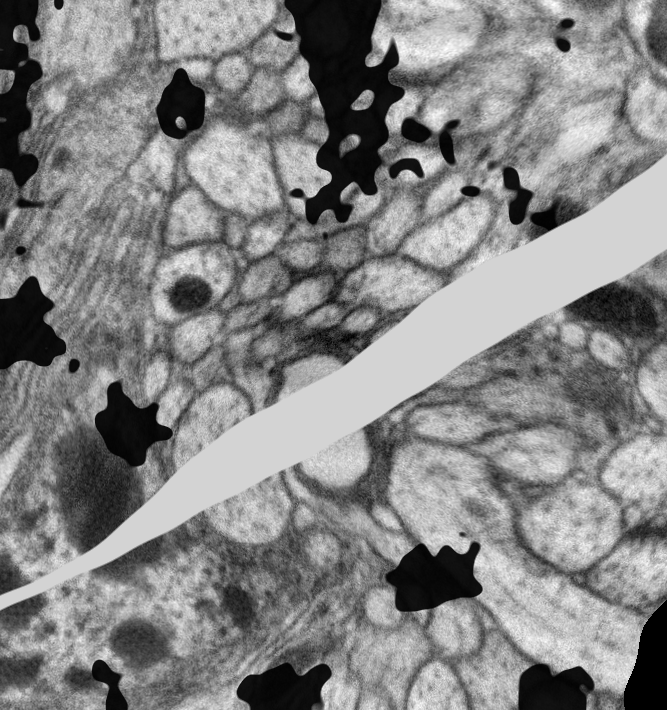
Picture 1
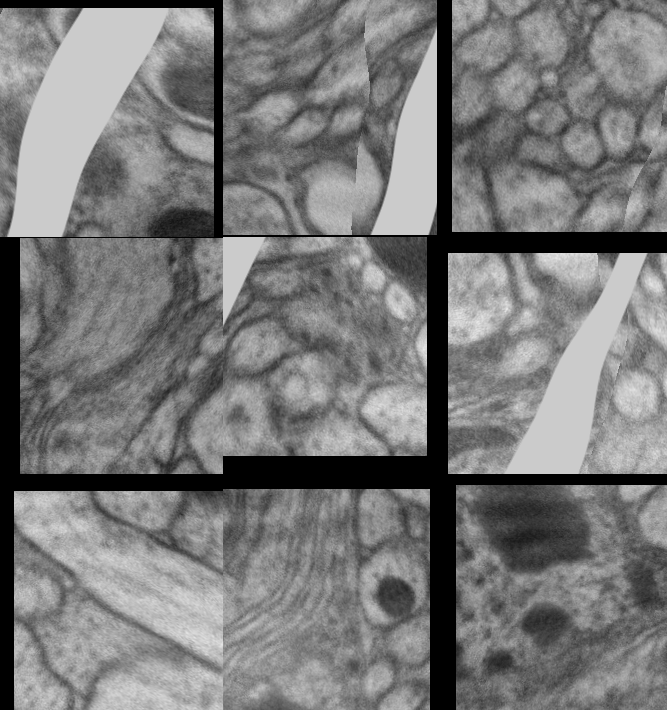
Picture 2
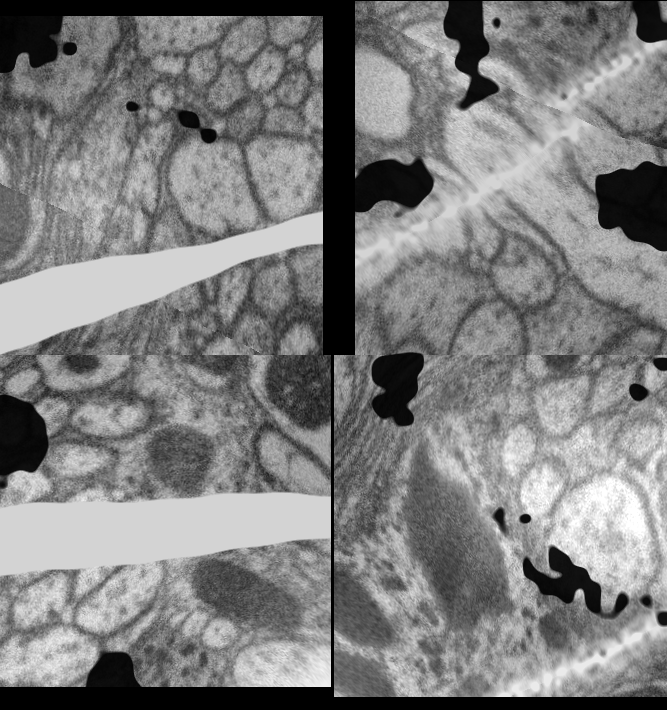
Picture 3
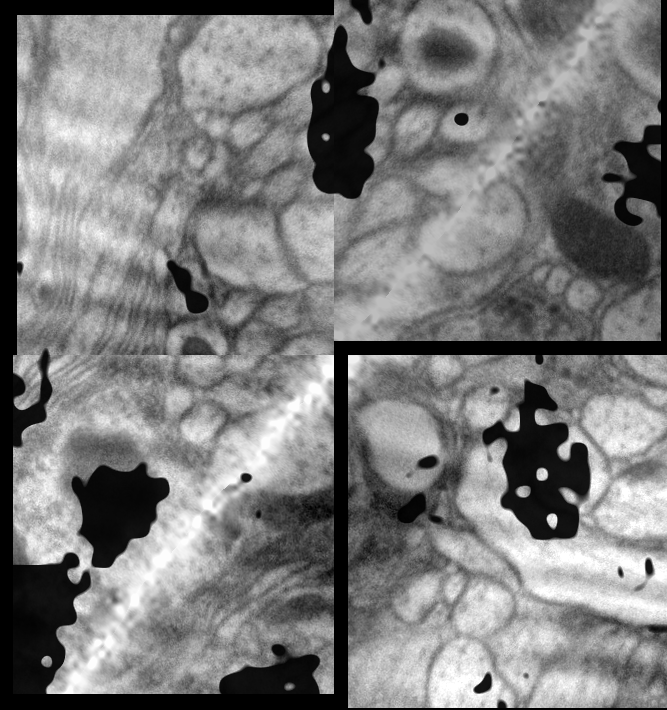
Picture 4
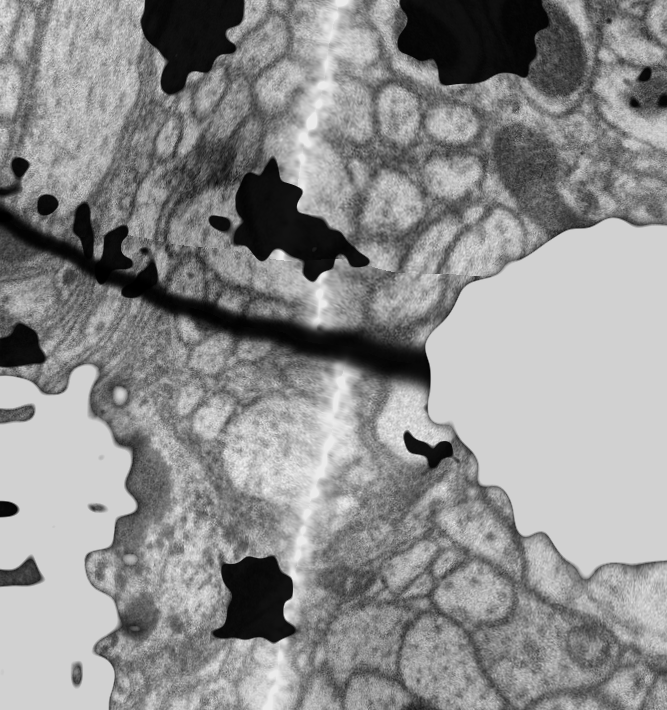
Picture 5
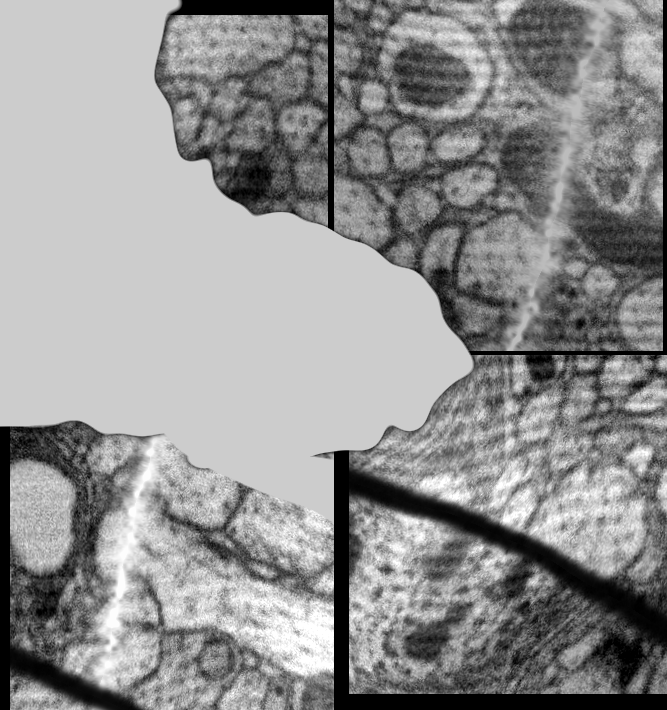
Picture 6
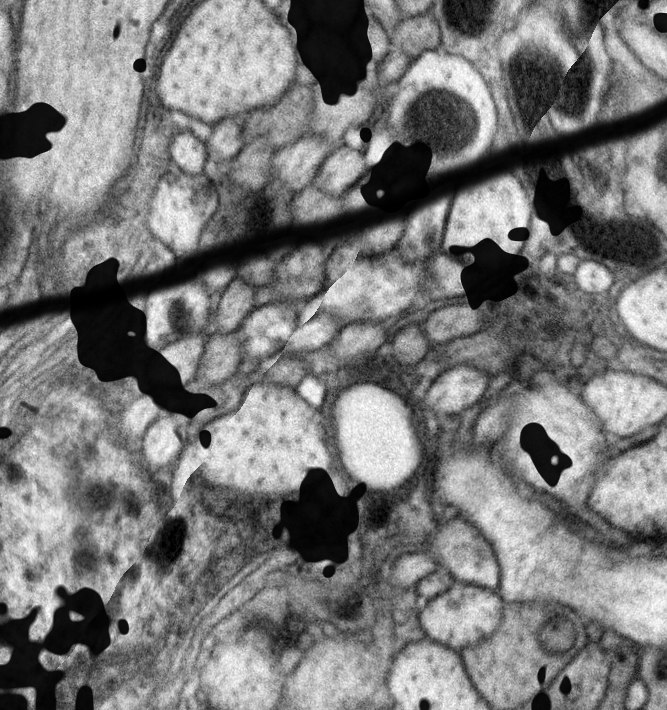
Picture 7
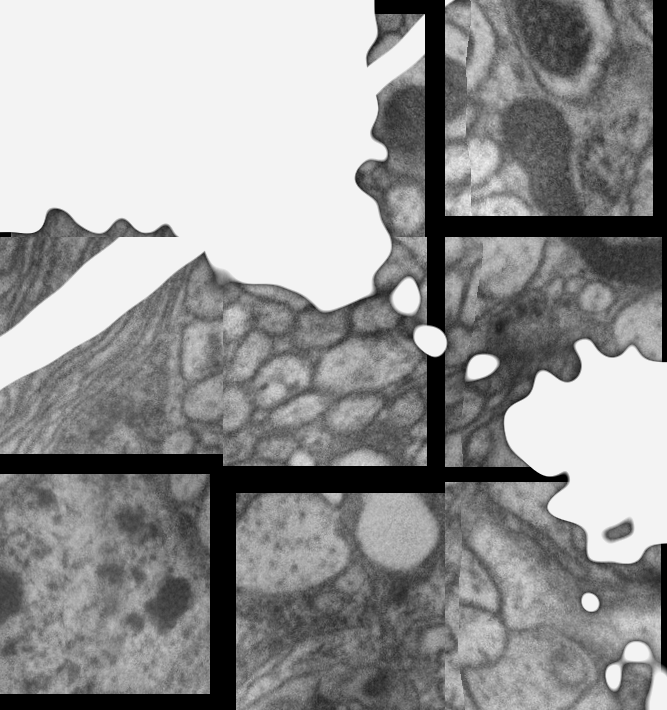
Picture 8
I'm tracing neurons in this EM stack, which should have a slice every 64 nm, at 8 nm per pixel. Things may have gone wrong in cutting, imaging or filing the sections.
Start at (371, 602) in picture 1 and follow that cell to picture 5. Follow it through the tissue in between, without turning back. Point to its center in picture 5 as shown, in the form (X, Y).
(400, 569)

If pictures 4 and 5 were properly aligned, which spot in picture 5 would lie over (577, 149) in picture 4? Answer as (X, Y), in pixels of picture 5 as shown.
(563, 174)

